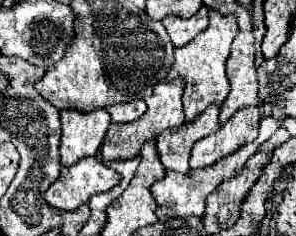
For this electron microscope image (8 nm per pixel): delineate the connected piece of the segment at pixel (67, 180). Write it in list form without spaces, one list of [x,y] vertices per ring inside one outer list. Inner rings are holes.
[[[84,157],[76,165],[62,169],[60,177],[48,187],[44,199],[50,207],[74,211],[94,193],[104,193],[120,183],[120,175],[96,157]]]

